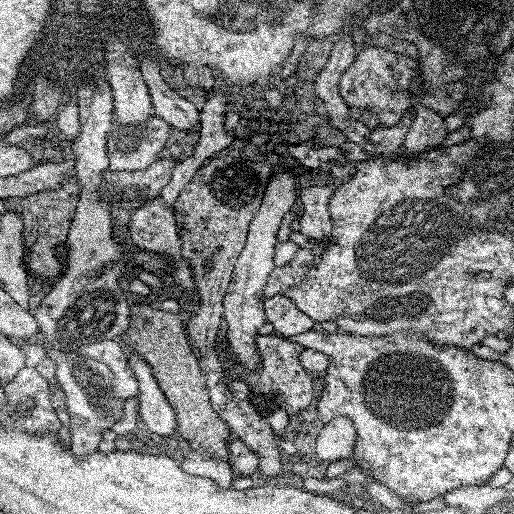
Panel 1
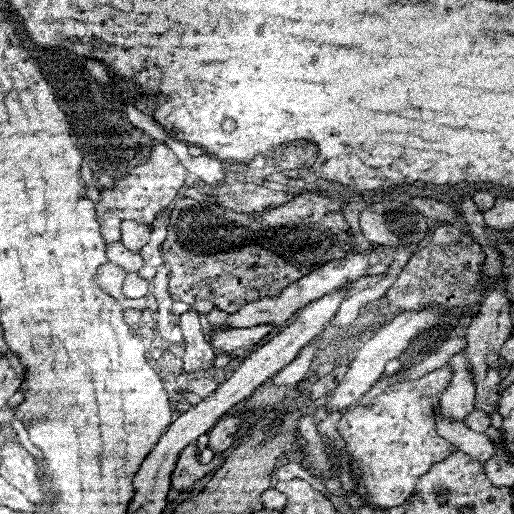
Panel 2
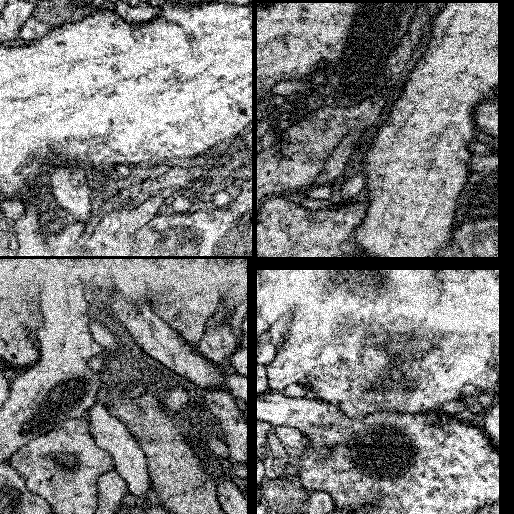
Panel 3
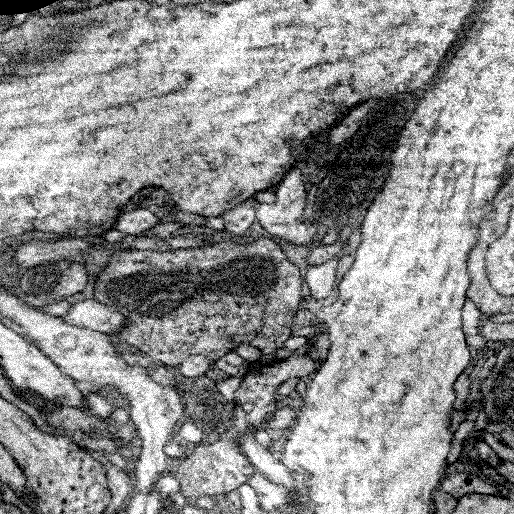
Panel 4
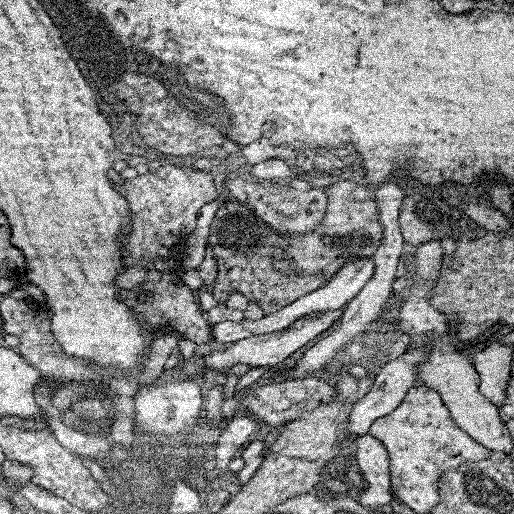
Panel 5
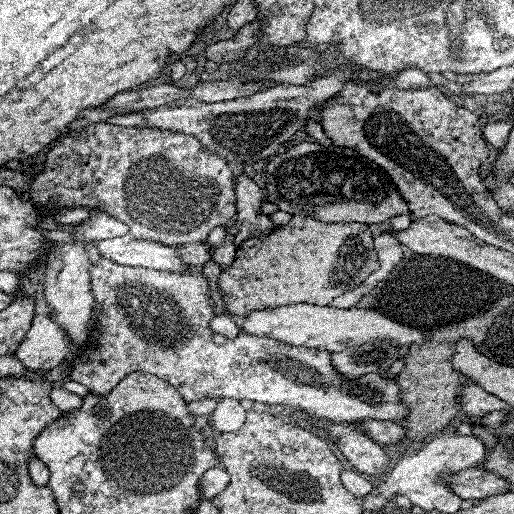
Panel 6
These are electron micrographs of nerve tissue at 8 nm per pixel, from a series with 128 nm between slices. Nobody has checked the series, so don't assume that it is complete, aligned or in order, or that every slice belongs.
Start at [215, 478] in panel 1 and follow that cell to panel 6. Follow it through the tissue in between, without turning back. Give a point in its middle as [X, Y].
[278, 473]

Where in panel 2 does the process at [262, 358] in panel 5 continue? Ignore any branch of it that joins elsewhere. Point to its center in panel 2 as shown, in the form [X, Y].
[237, 342]

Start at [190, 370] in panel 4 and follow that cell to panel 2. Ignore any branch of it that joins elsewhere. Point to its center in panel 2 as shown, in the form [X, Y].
[274, 312]

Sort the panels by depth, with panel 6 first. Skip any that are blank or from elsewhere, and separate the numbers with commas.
6, 1, 3, 5, 2, 4

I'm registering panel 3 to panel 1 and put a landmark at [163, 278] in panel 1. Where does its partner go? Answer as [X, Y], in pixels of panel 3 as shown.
[133, 348]

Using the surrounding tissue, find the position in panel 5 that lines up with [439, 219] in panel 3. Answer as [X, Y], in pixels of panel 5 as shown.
[22, 179]

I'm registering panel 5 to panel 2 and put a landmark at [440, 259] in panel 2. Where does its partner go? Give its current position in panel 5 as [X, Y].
[479, 264]

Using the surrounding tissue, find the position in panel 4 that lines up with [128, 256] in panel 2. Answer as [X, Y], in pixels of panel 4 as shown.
[325, 296]

